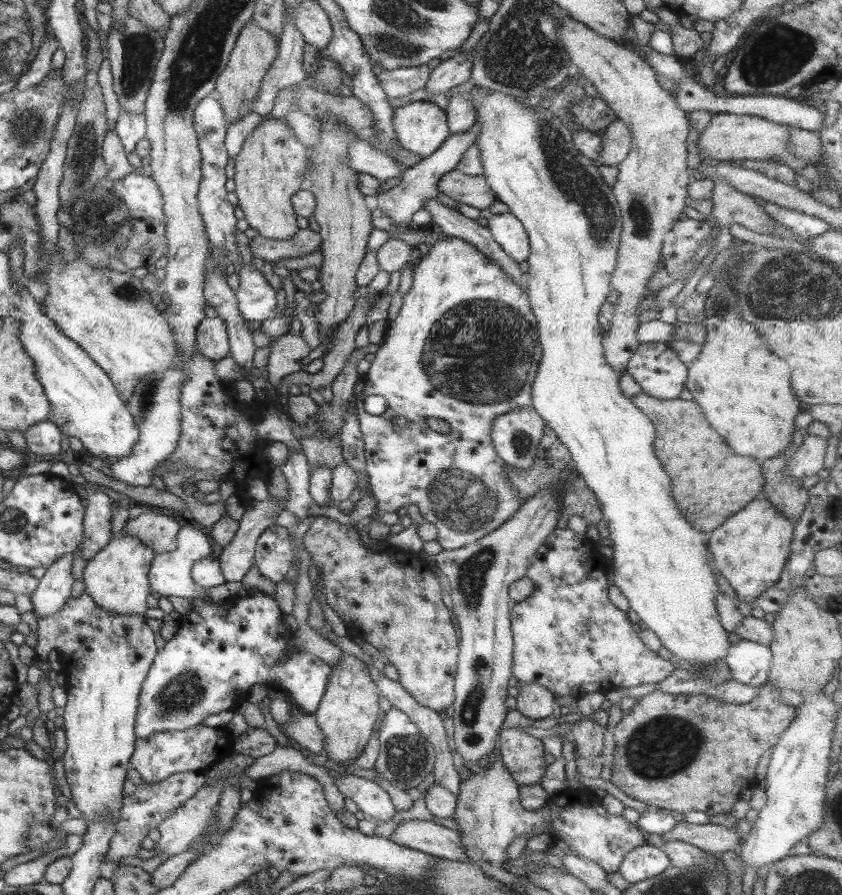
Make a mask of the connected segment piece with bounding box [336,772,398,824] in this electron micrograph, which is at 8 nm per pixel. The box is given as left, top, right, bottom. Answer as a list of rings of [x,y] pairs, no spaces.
[[[347,772],[337,779],[336,785],[346,798],[351,798],[357,804],[368,819],[379,824],[390,821],[398,813],[390,796],[378,782]]]

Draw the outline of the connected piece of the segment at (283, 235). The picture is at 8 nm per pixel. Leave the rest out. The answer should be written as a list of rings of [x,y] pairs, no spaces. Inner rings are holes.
[[[264,118],[244,141],[242,150],[235,156],[235,192],[250,228],[263,238],[291,240],[298,232],[297,215],[292,196],[308,173],[310,151],[283,118]]]

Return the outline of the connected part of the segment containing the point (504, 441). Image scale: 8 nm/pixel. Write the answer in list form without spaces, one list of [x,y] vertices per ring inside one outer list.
[[[532,406],[498,414],[492,422],[492,443],[506,465],[528,470],[537,458],[537,446],[546,429],[544,419]]]

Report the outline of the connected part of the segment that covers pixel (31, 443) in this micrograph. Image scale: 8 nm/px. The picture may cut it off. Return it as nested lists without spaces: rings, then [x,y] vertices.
[[[48,420],[38,422],[24,432],[27,448],[34,454],[44,455],[47,458],[60,452],[60,442],[63,437],[60,428]]]

